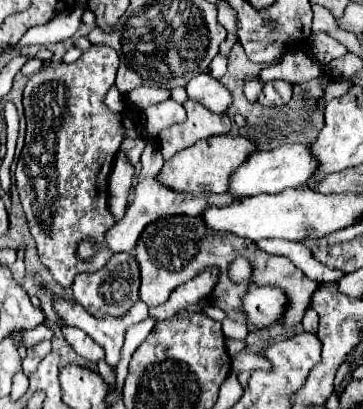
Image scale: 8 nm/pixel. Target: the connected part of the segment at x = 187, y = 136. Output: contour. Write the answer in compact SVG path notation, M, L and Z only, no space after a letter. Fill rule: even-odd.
M187 100L184 108L186 122L170 126L158 136L158 144L166 160L176 152L192 146L196 140L210 138L212 134L226 134L226 130L230 130L230 118L226 114L212 114L206 110L206 106L193 100Z

